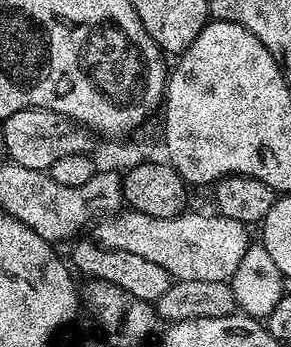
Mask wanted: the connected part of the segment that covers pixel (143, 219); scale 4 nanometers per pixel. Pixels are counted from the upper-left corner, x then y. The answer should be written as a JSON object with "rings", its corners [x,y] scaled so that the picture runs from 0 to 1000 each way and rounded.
{"rings":[[[416,608],[326,640],[309,683],[351,718],[447,723],[447,735],[536,758],[601,807],[608,798],[619,810],[780,813],[818,781],[818,758],[832,758],[832,735],[852,720],[856,651],[753,620],[711,625],[660,611],[636,608],[584,631],[529,631],[529,620]]]}

